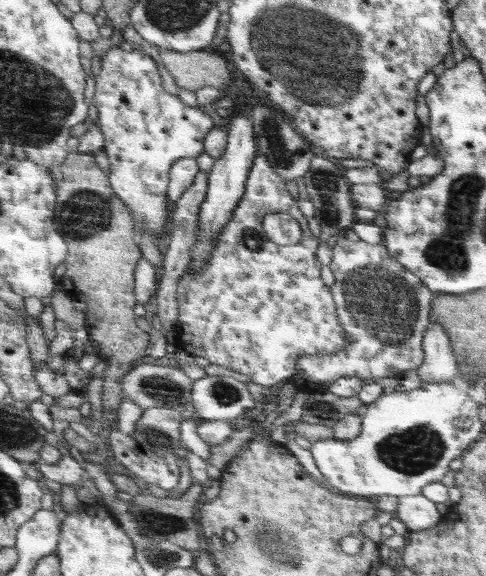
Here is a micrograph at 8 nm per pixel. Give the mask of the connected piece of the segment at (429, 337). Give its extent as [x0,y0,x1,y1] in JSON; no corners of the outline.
[416,323,458,383]

